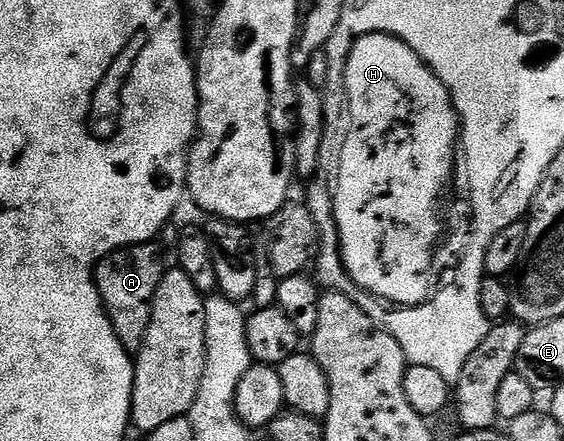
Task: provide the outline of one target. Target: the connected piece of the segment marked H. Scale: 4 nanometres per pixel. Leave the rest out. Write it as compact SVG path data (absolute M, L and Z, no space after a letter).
M368 34L357 39L347 60L345 87L349 101L347 113L349 123L353 126L353 134L350 134L349 143L345 147L342 170L336 178L337 187L333 189L337 235L341 241L341 259L344 260L349 275L357 278L361 285L369 286L370 289L377 290L377 293L385 294L388 298L396 298L400 302L418 302L421 298L426 299L431 295L429 273L433 270L433 249L443 238L437 233L437 202L446 197L448 190L445 189L448 188L449 181L453 178L453 168L455 168L454 158L450 155L454 131L453 111L445 96L446 89L434 81L432 74L429 74L427 64L420 58L418 51L412 50L402 38L396 38L394 34Z

